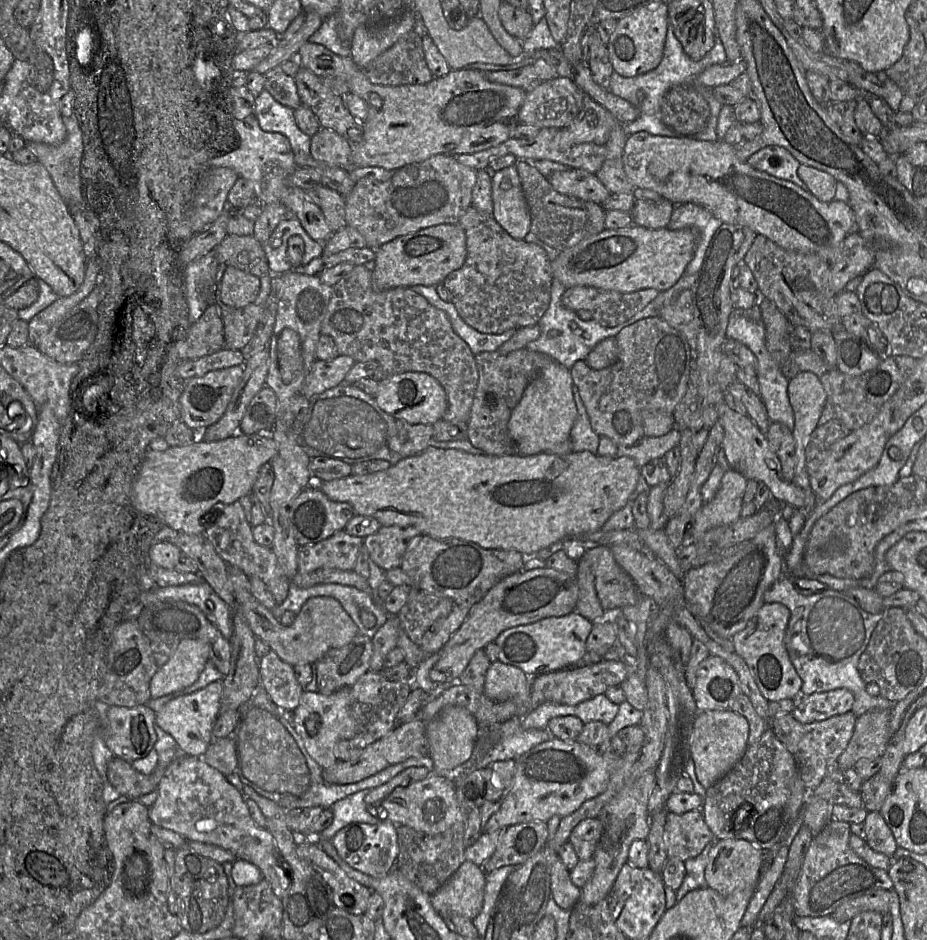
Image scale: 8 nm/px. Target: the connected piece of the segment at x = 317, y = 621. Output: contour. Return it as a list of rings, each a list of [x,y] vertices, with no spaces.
[[[317,596],[308,599],[289,626],[281,624],[280,618],[276,618],[271,610],[255,598],[238,606],[254,635],[266,642],[281,660],[293,667],[298,664],[312,665],[329,650],[347,645],[360,634],[341,603],[333,597]]]

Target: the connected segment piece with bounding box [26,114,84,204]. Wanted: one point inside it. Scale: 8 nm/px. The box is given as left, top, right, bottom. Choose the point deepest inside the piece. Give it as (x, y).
(63, 161)

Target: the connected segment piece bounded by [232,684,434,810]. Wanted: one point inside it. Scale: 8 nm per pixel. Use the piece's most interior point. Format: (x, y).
(271, 757)

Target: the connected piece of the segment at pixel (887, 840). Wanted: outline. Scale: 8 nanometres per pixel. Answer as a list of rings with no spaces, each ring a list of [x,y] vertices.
[[[869,811],[863,823],[866,830],[866,842],[869,847],[891,858],[898,845],[881,813]]]

